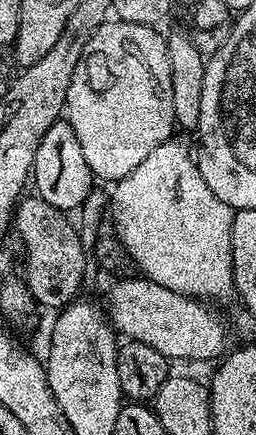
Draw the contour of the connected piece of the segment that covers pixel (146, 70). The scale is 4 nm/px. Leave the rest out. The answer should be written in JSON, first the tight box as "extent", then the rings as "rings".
{"extent":[64,18,176,182],"rings":[[[117,18],[107,19],[106,23],[101,24],[96,30],[96,34],[92,34],[92,38],[88,38],[88,46],[84,46],[84,54],[80,54],[80,62],[76,62],[76,70],[72,74],[72,82],[68,86],[64,116],[70,121],[72,130],[76,130],[80,150],[99,181],[117,182],[124,179],[128,174],[132,174],[132,170],[136,170],[136,166],[140,166],[140,162],[144,162],[144,158],[148,158],[152,154],[152,150],[156,150],[156,146],[160,146],[175,135],[176,125],[172,114],[172,77],[166,49],[167,37],[158,31],[157,27],[148,24],[133,24]]]}

